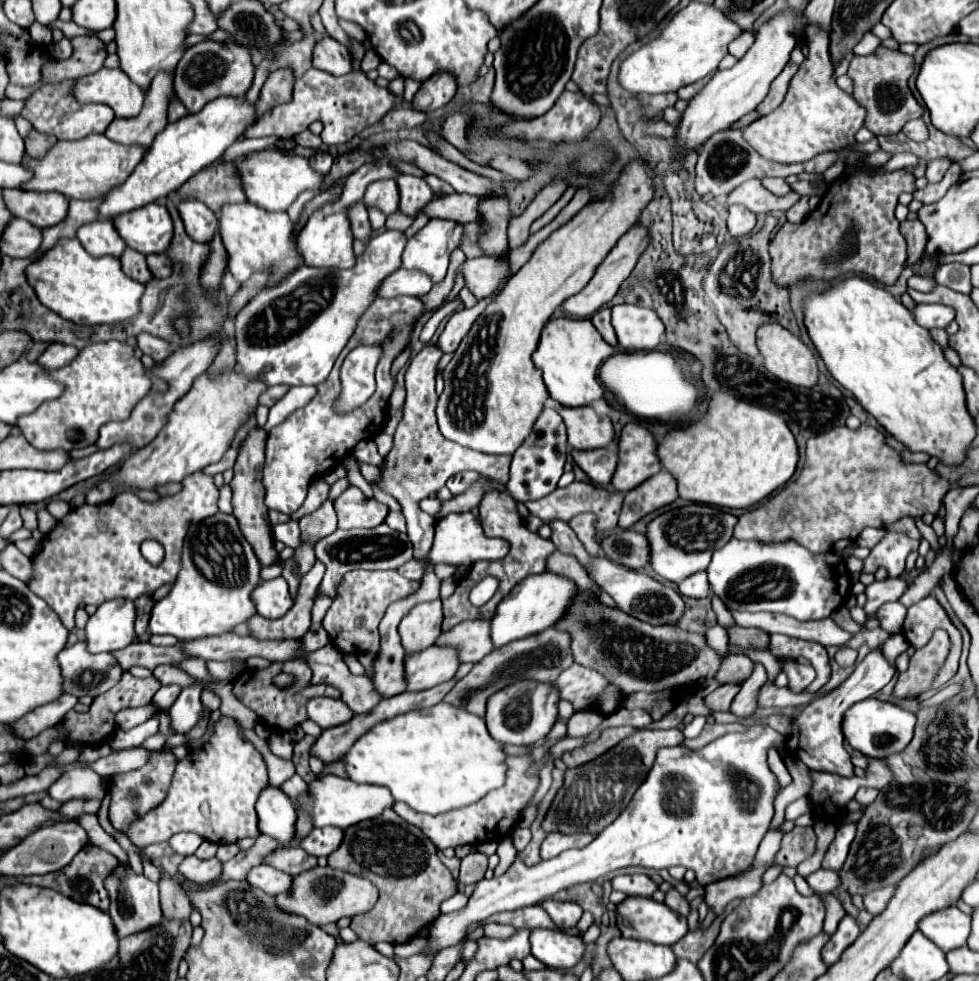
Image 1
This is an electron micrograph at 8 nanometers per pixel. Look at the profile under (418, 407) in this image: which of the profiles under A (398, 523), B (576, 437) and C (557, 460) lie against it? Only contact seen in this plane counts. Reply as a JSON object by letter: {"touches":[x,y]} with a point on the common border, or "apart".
{"A":{"touches":[405,520]},"B":"apart","C":{"touches":[508,469]}}

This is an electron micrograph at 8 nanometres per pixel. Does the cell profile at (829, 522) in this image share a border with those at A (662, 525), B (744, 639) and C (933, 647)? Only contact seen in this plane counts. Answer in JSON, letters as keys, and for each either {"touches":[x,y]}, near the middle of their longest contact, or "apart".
{"A":{"touches":[734,527]},"B":"apart","C":"apart"}

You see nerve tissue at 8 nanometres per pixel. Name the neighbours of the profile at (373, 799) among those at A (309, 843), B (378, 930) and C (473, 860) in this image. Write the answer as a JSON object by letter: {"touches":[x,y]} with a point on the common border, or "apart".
{"A":{"touches":[328,825]},"B":{"touches":[368,819]},"C":"apart"}

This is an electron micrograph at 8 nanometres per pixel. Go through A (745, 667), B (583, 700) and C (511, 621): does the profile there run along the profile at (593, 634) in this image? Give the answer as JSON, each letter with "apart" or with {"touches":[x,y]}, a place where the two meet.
{"A":{"touches":[719,668]},"B":{"touches":[593,670]},"C":{"touches":[566,606]}}

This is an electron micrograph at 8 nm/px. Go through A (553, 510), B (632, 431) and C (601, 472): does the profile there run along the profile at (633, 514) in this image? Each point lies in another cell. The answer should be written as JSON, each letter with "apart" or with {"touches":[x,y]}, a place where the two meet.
{"A":{"touches":[621,510]},"B":{"touches":[643,481]},"C":"apart"}

